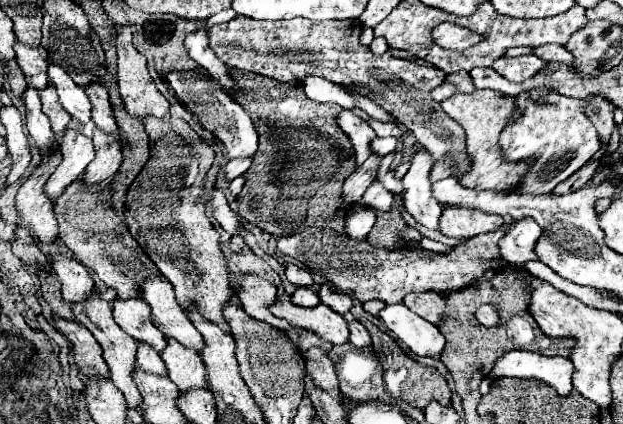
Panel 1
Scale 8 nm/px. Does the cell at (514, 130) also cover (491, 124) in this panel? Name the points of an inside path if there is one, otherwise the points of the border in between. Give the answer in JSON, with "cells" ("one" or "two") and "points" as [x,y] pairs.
{"cells":"two","points":[[504,156],[502,156],[502,151],[498,144],[498,138],[503,127],[509,122],[510,116],[513,116],[514,102]]}

